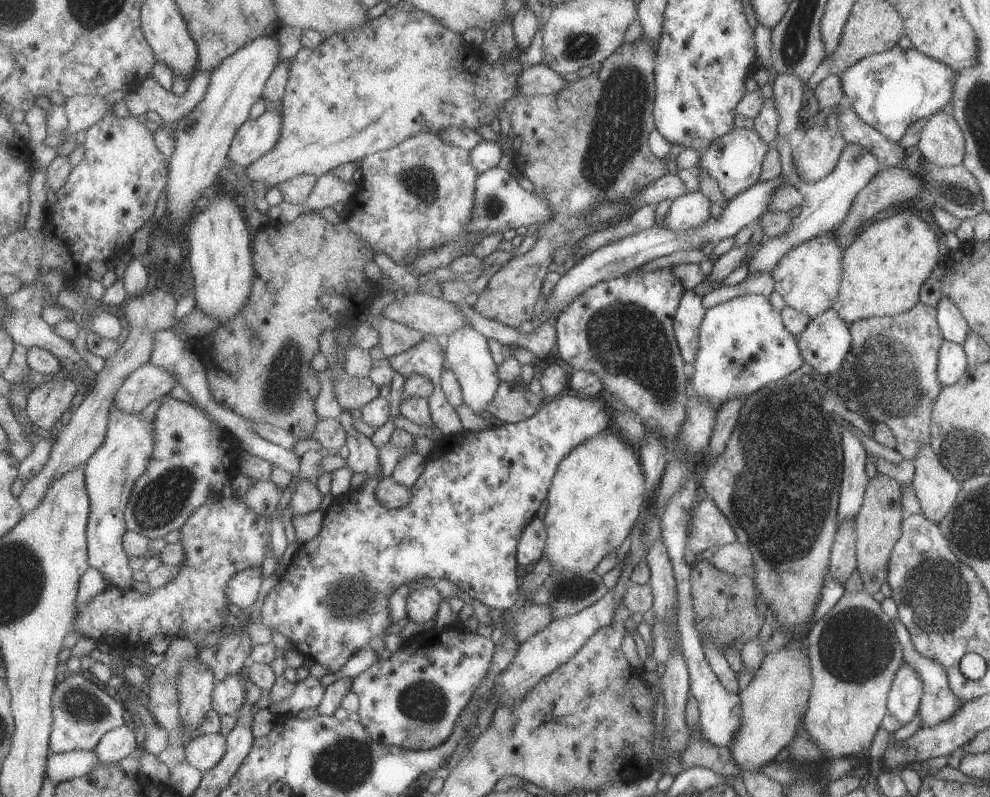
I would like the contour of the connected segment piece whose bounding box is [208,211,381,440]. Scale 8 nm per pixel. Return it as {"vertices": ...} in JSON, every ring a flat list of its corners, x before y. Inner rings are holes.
{"vertices":[[309,212,300,214,293,222,283,224,270,224,268,228,260,230,260,234,255,237,255,252,257,253,257,283,254,284,253,295,250,296,250,304,246,304,246,310,242,312,240,316,236,316,234,320,225,322,220,325,220,328,212,334,212,360,216,364,210,364,208,368,208,380,212,387,214,398,224,406,229,408,248,418,248,420,254,423,272,424,288,430,288,432,294,432,299,436,300,440,307,438,314,438,314,432,318,430,318,424,322,422,322,416,316,412,316,400,322,392,322,384,319,380,319,372,312,366,312,359,322,351,322,336,326,332,330,332,330,328,340,328,342,326,355,325,357,321,361,320,363,315,372,308,372,302,381,296,381,287,377,282,368,278,368,274,365,270,366,264,370,262,376,262,377,253,374,252,374,248,358,234,350,228,347,220,341,220,338,224,332,224,317,212]]}

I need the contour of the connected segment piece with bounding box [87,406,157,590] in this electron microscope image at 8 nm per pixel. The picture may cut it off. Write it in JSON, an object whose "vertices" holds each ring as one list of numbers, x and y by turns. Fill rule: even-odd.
{"vertices":[[112,407,109,439,90,459,87,466,90,498,93,504,89,524,90,564,110,580,111,586,133,589,135,572,130,566,126,550,126,534,129,531,127,508,135,494,138,480,146,474,150,460,157,451,156,421,148,422,144,414,130,414,126,409]]}

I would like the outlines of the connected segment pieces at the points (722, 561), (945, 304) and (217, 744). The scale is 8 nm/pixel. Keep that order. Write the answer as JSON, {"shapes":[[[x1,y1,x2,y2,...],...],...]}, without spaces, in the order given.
{"shapes":[[[736,541,726,546,720,546,714,556,709,558,718,570,734,575,735,577,741,576,754,576,754,560,752,552,748,548,744,548,740,542]],[[943,295,937,304,937,321,946,341,964,344,971,328,962,316,962,312,958,310,958,306]],[[223,732,203,734,185,746,187,760,204,772,214,770,226,758,228,741]]]}

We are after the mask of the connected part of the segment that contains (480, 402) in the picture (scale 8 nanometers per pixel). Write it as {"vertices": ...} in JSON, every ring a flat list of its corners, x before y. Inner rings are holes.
{"vertices":[[466,326,460,328,451,337,447,338,446,349,448,350,448,361,450,368,458,374,462,383,465,402,474,413,488,412,488,408,496,402,500,387,500,366,494,360,494,354,490,350,490,340,484,336,476,327]]}

